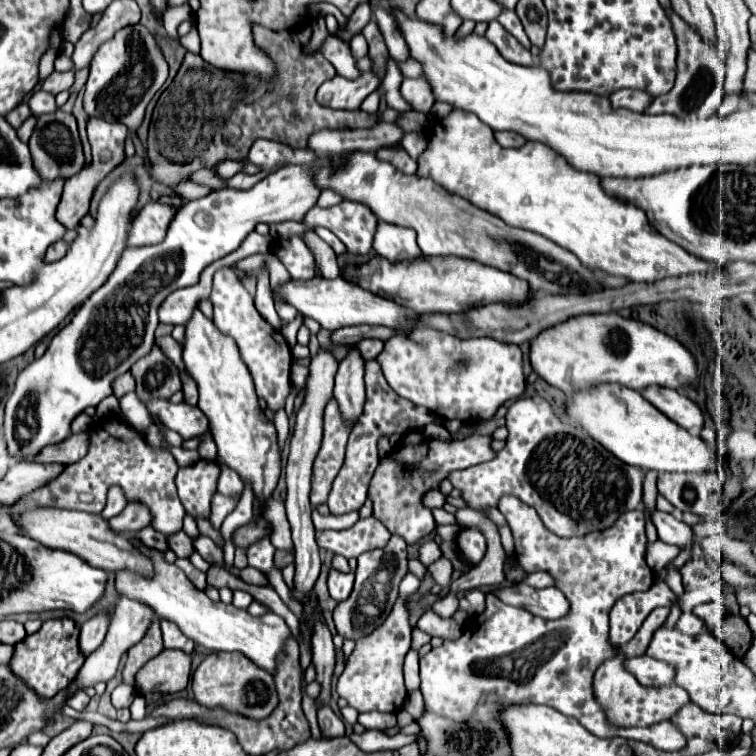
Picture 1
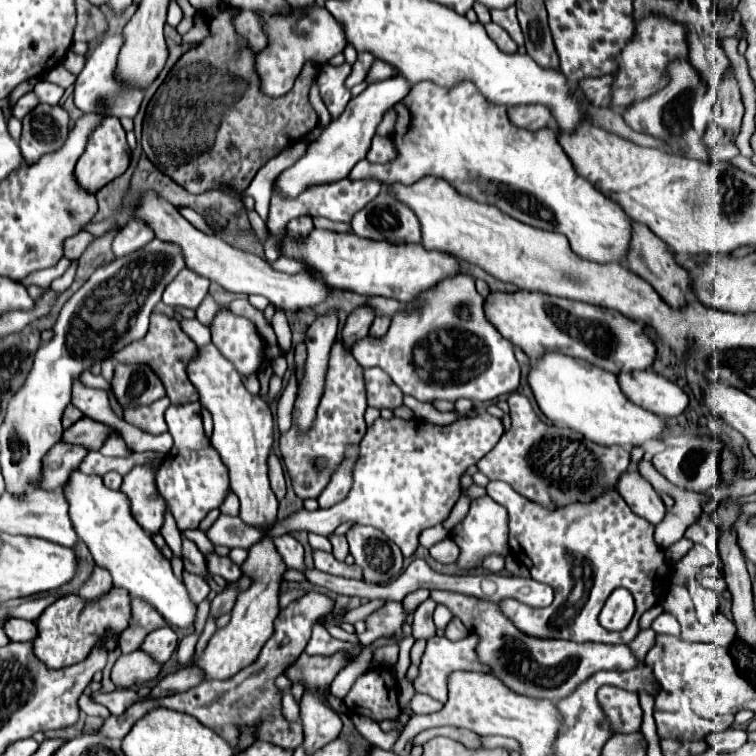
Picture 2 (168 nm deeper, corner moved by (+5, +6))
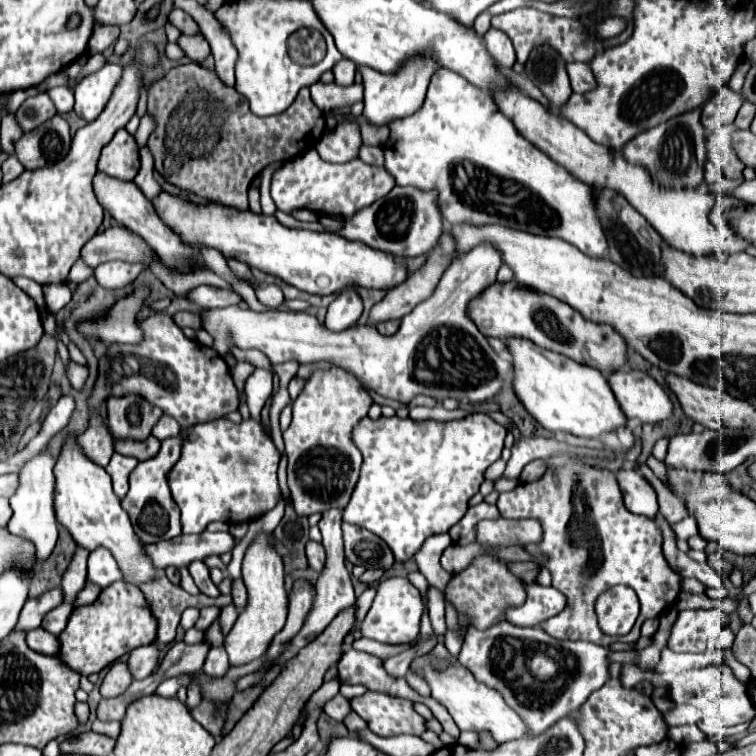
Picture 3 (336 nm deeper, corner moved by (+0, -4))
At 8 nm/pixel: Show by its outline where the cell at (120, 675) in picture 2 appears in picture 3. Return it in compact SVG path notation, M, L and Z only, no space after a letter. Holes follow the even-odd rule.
M124 660L114 662L112 668L108 670L106 678L100 684L100 694L104 698L116 698L132 684L132 680L134 680L134 676L132 676L128 664Z

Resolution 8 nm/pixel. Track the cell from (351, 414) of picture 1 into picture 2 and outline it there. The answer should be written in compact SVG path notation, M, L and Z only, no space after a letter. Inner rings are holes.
M363 304L359 308L355 308L349 318L347 318L347 324L343 328L343 344L349 348L355 340L361 340L369 334L369 328L371 328L371 322L375 318L375 312L371 312L371 306Z

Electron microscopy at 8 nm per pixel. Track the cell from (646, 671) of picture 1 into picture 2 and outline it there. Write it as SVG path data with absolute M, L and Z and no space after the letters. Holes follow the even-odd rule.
M433 590L431 598L437 604L447 606L451 614L457 616L471 634L479 636L479 644L475 648L479 660L483 660L483 664L487 664L507 688L521 696L547 698L551 702L557 702L563 700L563 696L575 692L575 688L583 680L587 680L599 670L637 668L637 658L627 646L591 642L575 644L573 640L537 640L535 636L519 632L519 628L515 628L515 624L511 624L511 620L507 620L503 612L499 612L499 604L495 602L447 590Z

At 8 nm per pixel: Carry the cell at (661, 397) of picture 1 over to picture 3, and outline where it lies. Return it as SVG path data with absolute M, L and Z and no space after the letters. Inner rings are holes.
M618 370L608 378L608 382L628 418L658 424L674 416L672 398L646 372Z

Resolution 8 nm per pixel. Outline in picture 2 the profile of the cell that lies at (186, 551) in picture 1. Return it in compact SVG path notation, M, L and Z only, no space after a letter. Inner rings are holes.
M183 538L183 564L185 564L187 572L197 574L201 578L207 578L207 574L209 574L205 556L199 552L199 548L195 546L195 542L191 542L187 538Z

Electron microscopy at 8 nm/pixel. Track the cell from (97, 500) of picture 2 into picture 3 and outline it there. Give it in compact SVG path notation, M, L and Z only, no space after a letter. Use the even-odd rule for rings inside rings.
M68 438L68 442L64 444L64 450L60 452L54 468L54 476L56 476L56 492L54 492L56 516L58 522L64 524L66 530L72 534L76 544L90 552L96 550L98 546L108 548L116 558L124 574L124 580L134 586L142 586L146 582L156 580L158 572L150 556L146 554L144 544L134 534L130 516L122 508L120 498L112 490L110 476L102 466L96 466L94 462L88 462L88 458L84 458L74 438Z

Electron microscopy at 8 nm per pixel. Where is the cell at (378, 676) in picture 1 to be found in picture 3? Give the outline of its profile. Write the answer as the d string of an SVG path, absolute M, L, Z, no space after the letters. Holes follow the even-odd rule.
M366 692L360 698L352 698L350 704L352 710L378 736L386 738L398 734L420 736L426 730L424 718L412 710L410 700L396 698L386 692Z

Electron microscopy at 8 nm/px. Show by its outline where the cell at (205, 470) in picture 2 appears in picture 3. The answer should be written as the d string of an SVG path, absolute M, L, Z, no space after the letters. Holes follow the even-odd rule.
M226 418L182 428L182 456L168 474L172 498L182 512L182 534L200 534L210 522L248 522L282 500L276 470L280 452L254 420L234 424Z

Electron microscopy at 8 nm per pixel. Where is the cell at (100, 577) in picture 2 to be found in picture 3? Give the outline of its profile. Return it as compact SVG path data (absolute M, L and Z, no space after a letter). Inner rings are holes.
M94 550L88 558L88 580L100 588L110 586L116 580L122 580L116 560L110 550Z

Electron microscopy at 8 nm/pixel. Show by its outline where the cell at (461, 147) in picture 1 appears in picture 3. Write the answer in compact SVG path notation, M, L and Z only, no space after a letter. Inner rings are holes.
M436 70L422 108L408 118L400 118L390 126L390 140L384 146L386 170L394 176L398 186L414 186L418 190L436 190L436 206L446 224L476 222L476 226L498 222L502 226L524 230L540 236L562 238L586 256L606 258L608 240L600 224L596 196L592 188L574 178L566 168L556 164L550 156L528 142L514 126L514 122L496 110L492 96L482 94L452 70Z

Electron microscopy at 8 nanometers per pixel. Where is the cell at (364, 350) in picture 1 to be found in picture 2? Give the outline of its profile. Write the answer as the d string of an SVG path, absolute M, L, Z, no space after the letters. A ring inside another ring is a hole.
M387 316L375 318L375 320L373 320L373 324L371 324L369 334L371 334L371 336L383 336L383 334L389 330L389 324L391 324L391 320L387 320Z

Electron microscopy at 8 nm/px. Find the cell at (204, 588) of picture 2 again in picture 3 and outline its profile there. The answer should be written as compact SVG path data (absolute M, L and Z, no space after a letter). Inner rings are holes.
M204 606L204 608L200 608L200 618L196 622L196 628L206 630L218 614L220 614L220 608L218 606Z

